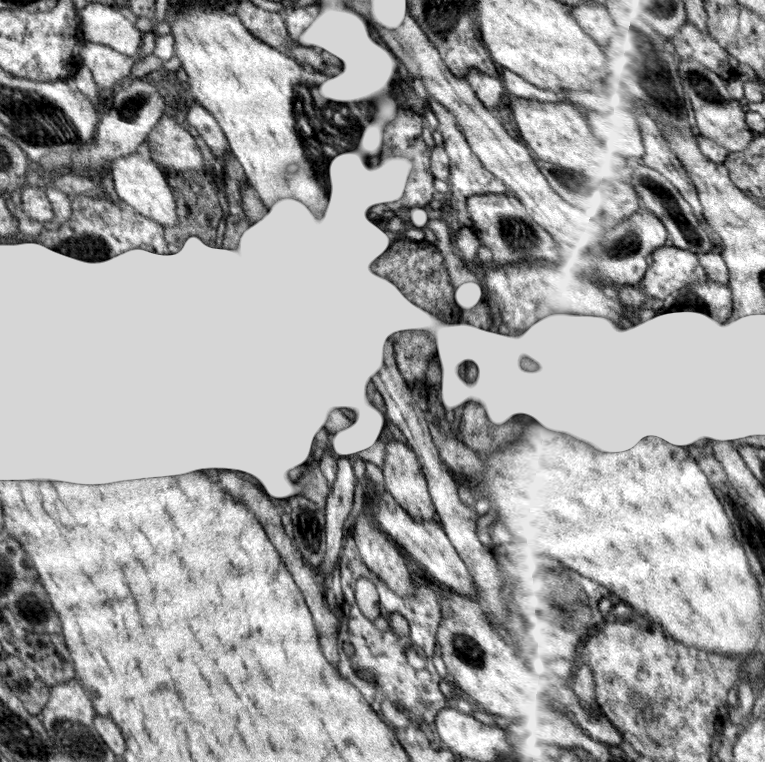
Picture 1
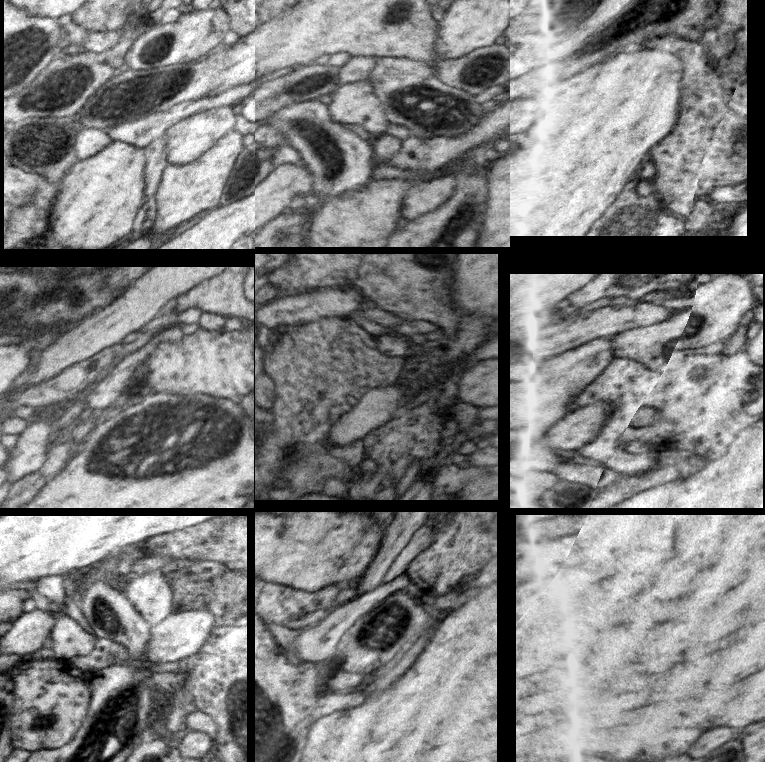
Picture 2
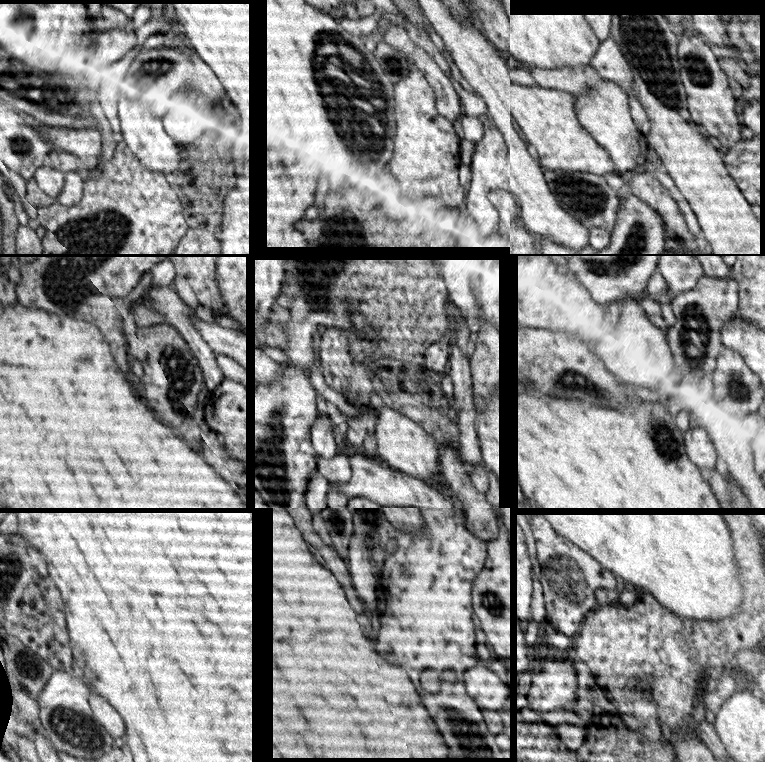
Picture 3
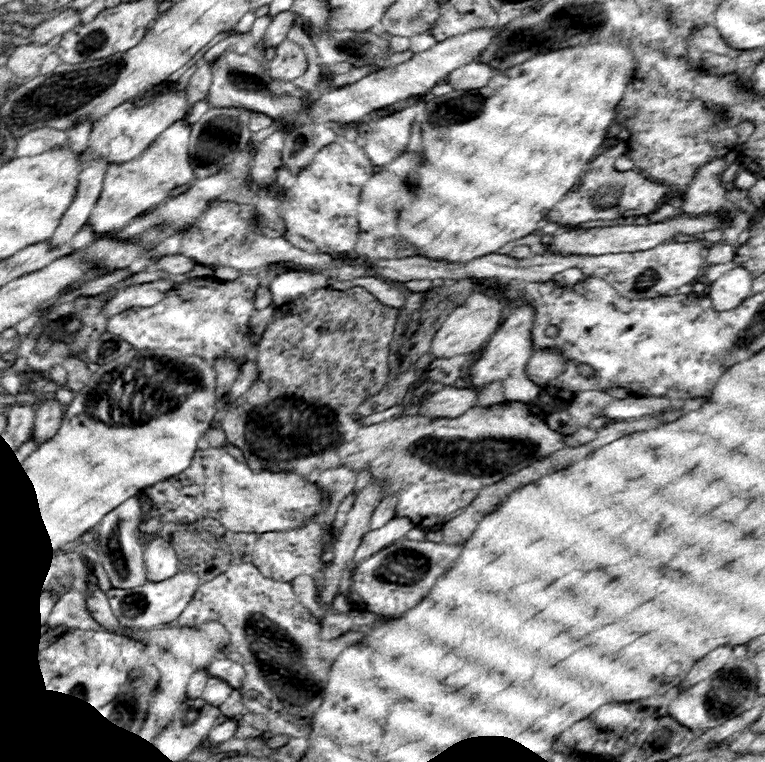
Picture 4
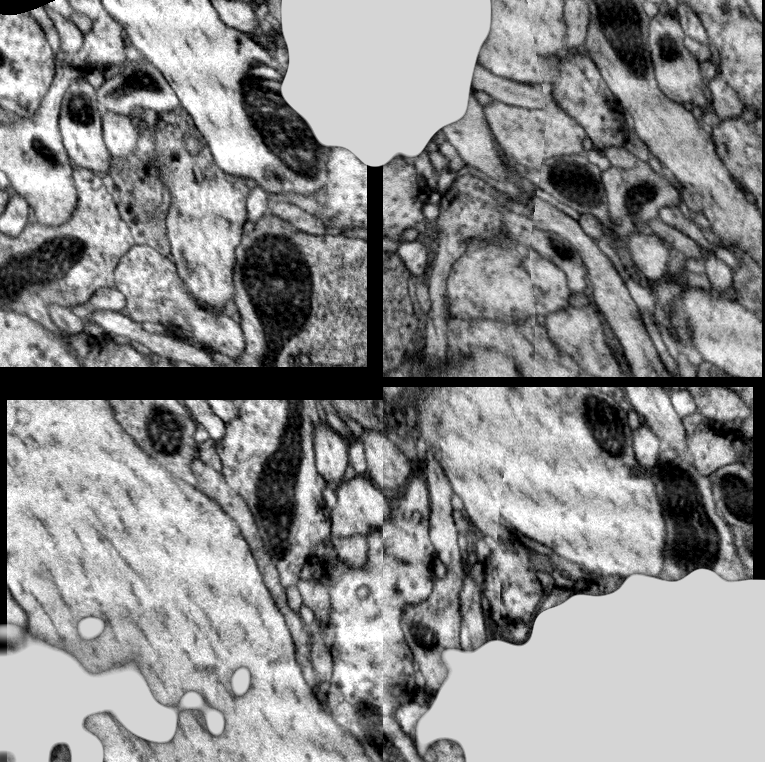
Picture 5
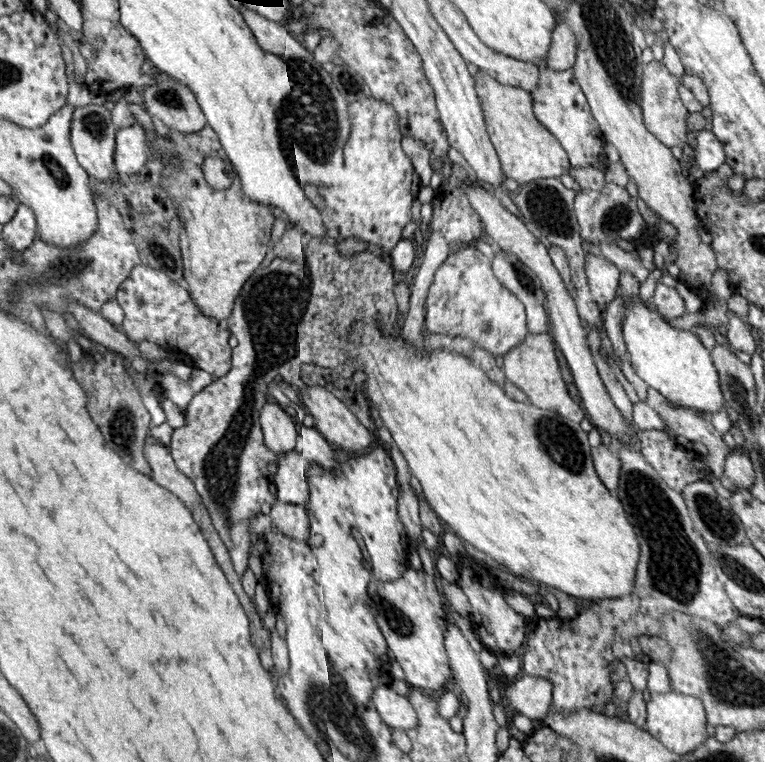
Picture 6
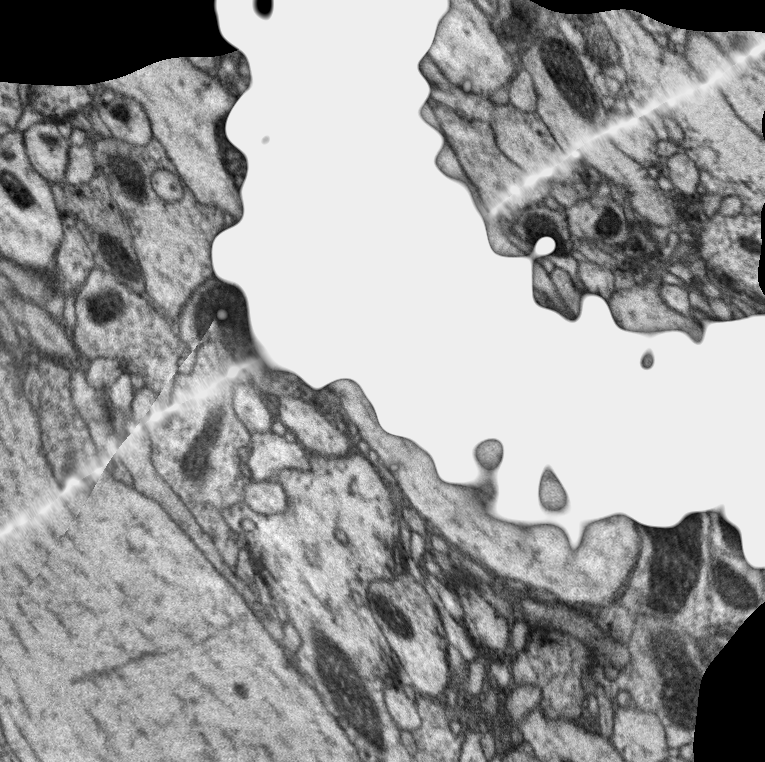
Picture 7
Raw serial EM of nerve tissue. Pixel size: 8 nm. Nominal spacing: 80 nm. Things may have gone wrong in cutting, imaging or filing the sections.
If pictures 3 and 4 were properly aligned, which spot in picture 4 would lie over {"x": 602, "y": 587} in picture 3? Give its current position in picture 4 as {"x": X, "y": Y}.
{"x": 616, "y": 157}

